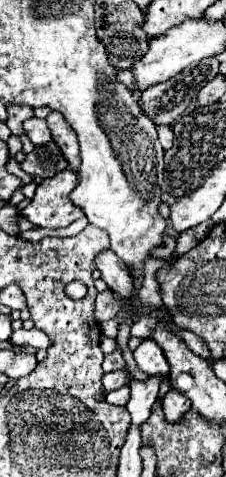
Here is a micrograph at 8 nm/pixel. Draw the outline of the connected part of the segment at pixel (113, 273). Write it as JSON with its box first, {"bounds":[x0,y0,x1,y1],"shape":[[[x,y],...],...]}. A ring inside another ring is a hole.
{"bounds":[94,249,132,297],"shape":[[[102,249],[94,259],[96,269],[100,271],[106,285],[118,295],[118,297],[130,297],[132,295],[132,277],[128,277],[128,271],[124,269],[124,261],[112,253],[112,249]]]}

